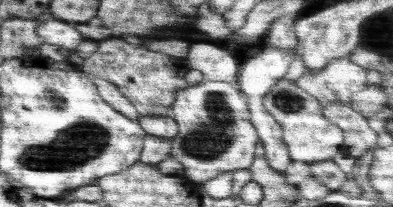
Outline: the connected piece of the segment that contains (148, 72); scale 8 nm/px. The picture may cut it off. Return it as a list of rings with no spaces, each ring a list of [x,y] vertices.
[[[114,38],[99,42],[96,51],[83,59],[82,71],[97,75],[118,87],[118,91],[136,108],[142,116],[172,117],[172,104],[176,92],[187,86],[184,75],[190,67],[186,59],[172,57],[149,50],[125,38]]]

